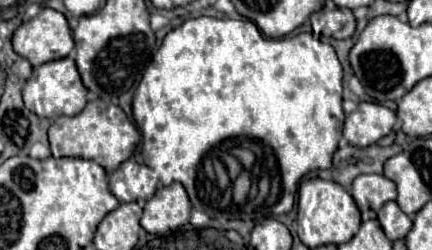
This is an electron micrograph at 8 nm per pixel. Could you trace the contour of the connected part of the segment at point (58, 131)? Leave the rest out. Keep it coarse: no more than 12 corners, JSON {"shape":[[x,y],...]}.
{"shape":[[90,101],[50,129],[54,157],[112,173],[140,133],[112,103]]}

